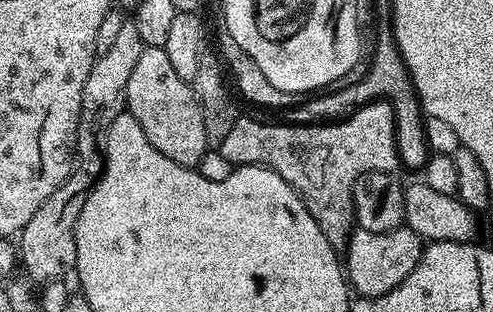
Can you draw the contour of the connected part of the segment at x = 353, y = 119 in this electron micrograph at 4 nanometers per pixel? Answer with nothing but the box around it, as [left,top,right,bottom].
[217,100,399,250]

